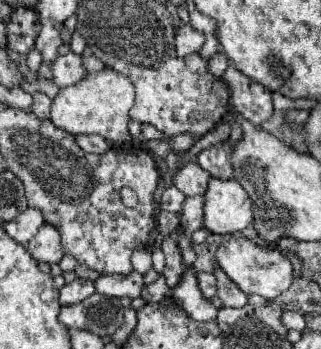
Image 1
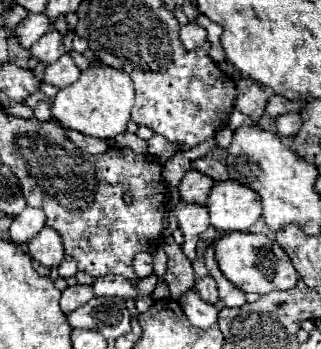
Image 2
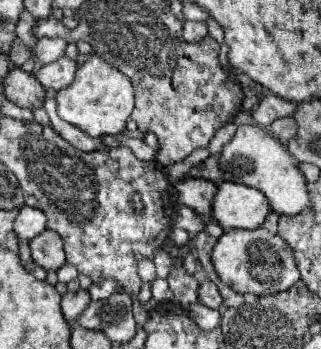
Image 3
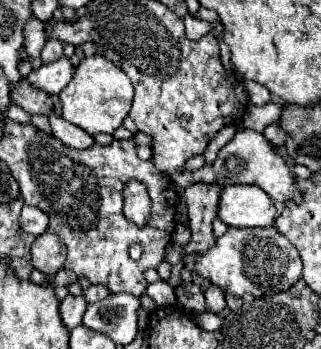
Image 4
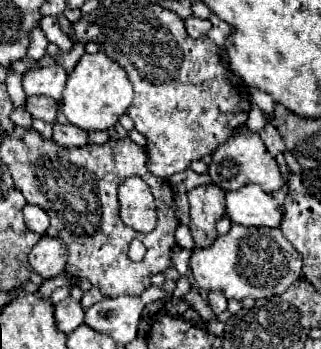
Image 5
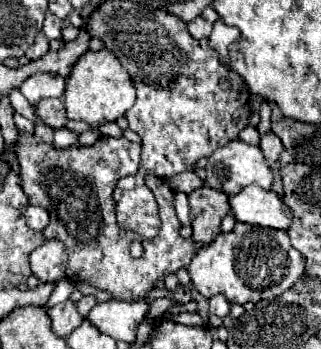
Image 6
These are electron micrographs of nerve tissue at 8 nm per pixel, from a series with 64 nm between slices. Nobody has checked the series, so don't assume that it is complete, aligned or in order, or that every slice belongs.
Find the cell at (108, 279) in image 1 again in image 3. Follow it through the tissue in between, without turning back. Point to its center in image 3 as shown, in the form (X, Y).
(99, 291)

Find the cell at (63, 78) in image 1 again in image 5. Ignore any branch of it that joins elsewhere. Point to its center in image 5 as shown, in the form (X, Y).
(52, 81)

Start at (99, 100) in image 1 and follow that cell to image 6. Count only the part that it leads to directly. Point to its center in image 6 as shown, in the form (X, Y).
(99, 91)

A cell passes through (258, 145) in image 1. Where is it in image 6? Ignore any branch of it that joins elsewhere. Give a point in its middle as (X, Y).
(237, 164)

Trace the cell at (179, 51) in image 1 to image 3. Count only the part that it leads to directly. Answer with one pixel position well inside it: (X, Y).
(194, 32)

